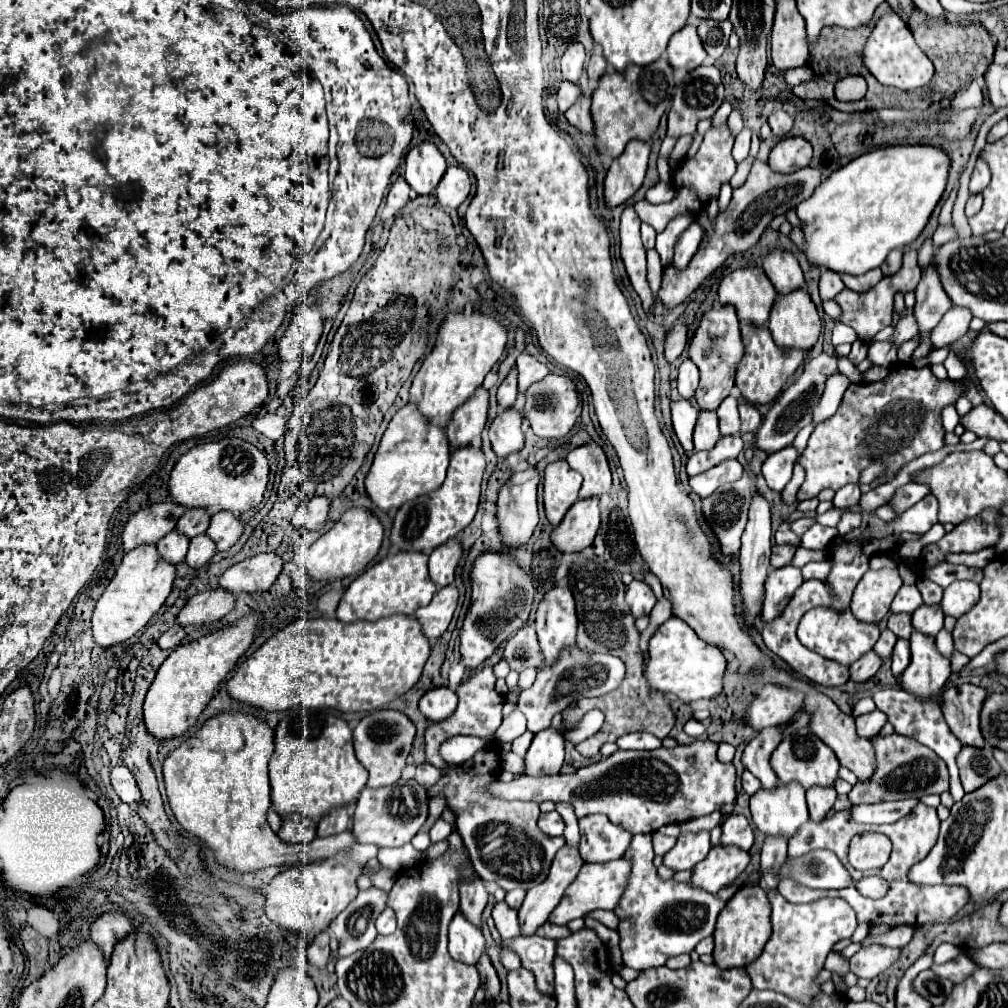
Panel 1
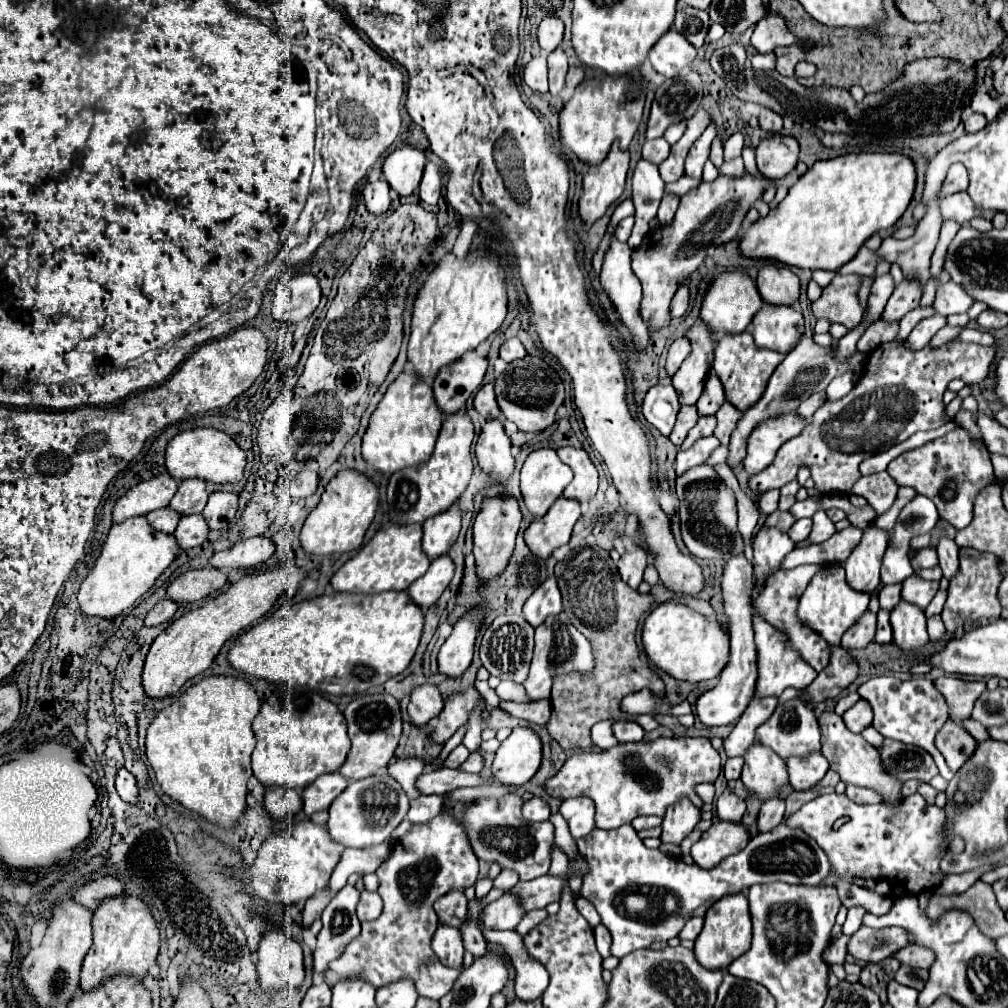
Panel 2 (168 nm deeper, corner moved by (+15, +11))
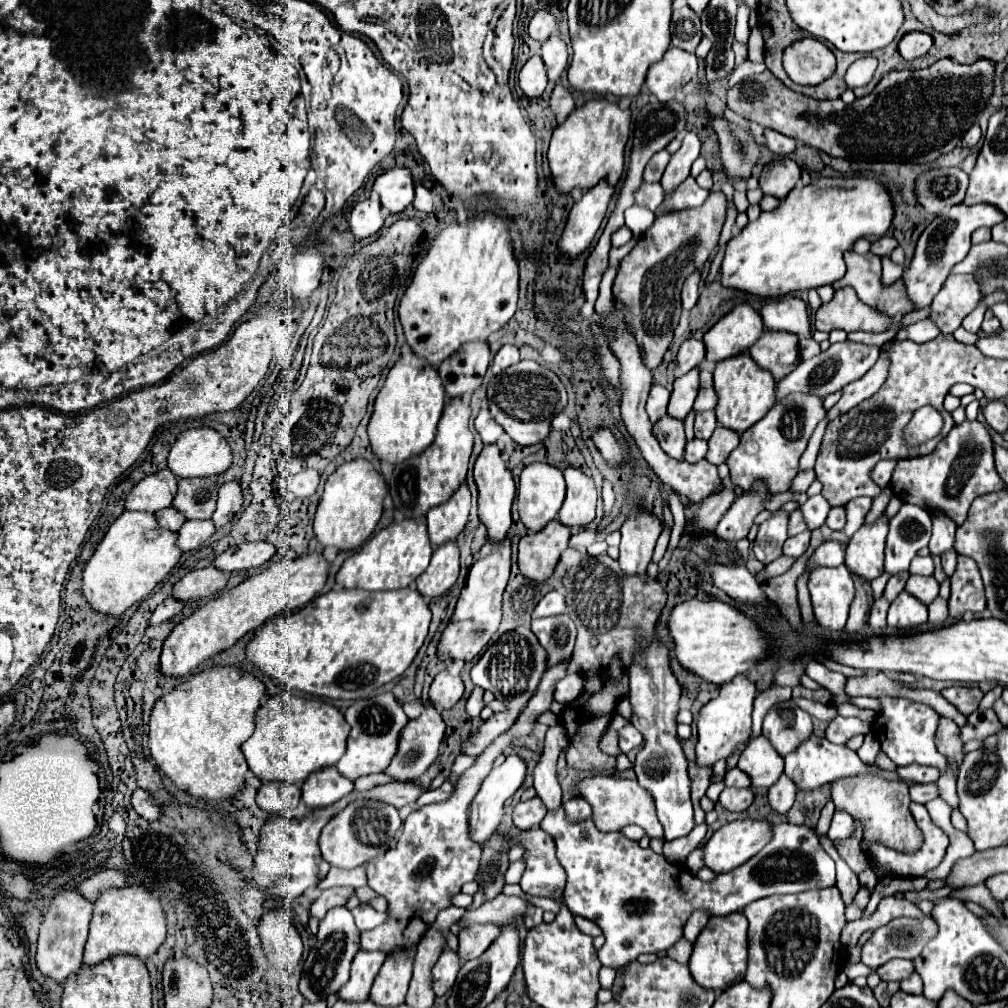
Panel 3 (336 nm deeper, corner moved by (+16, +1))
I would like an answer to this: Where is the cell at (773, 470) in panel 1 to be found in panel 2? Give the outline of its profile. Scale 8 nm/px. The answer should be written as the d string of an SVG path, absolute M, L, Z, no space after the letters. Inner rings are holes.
M793 412L759 424L747 440L747 456L743 460L745 470L751 476L765 470L773 462L773 458L775 458L777 450L783 446L783 442L797 436L801 432L803 424L805 424L805 420Z

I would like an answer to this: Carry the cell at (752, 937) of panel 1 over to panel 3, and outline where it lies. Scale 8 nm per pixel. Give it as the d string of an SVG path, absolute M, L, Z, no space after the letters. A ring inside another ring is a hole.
M742 912L726 914L724 918L712 916L706 928L698 934L688 962L694 982L706 990L722 992L734 982L740 982L746 974L746 948L748 948L748 920Z

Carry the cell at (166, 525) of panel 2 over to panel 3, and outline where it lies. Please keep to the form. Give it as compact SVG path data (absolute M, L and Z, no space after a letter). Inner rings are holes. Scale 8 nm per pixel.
M168 506L168 508L160 510L160 512L156 512L156 518L158 518L158 524L160 524L162 528L172 530L172 532L178 532L180 526L186 522L184 514L178 512L174 506Z

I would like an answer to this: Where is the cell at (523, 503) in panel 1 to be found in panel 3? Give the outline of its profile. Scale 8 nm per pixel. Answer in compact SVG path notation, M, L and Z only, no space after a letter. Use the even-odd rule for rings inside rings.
M506 538L500 544L486 542L480 554L476 554L476 560L468 572L466 588L458 598L452 620L440 636L438 650L436 650L438 660L472 662L476 656L480 656L486 650L502 620L502 592L506 588L508 576L510 576L510 540Z

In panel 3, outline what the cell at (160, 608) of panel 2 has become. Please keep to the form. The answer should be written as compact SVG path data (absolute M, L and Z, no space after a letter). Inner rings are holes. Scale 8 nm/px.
M166 598L156 610L154 610L154 614L152 614L152 618L150 618L150 624L154 626L154 624L160 624L160 622L164 622L164 620L170 620L170 618L174 618L180 610L184 608L184 602L180 602L180 600L176 600L176 598Z

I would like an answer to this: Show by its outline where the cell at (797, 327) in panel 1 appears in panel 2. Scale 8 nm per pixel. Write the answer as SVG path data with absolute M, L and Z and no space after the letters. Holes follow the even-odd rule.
M765 302L757 316L753 316L749 332L753 334L757 346L789 352L805 332L803 314L797 304L773 306Z

